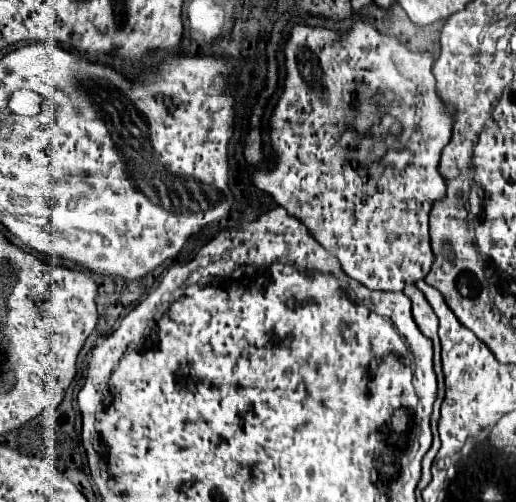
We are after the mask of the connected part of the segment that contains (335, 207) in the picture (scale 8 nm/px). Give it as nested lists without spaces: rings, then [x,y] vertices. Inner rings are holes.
[[[360,17],[349,30],[341,33],[297,26],[285,44],[285,58],[289,78],[273,111],[273,118],[270,118],[275,160],[269,168],[253,174],[255,186],[271,194],[273,200],[291,216],[303,220],[313,238],[339,258],[343,272],[365,284],[369,290],[399,292],[407,284],[423,280],[433,264],[429,244],[429,210],[435,200],[445,196],[445,180],[437,172],[437,164],[443,146],[451,138],[453,126],[453,108],[445,106],[435,94],[435,78],[431,74],[433,58],[429,54],[413,54],[399,40],[377,34],[367,17]],[[357,82],[371,88],[371,96],[379,94],[387,100],[397,100],[397,106],[403,108],[403,112],[412,112],[415,120],[415,130],[409,140],[397,144],[399,150],[411,152],[407,166],[399,170],[389,164],[377,182],[369,180],[365,166],[351,164],[347,160],[345,148],[339,144],[341,136],[337,136],[337,128],[333,128],[333,120],[337,120],[345,132],[349,132],[349,124],[355,124],[357,112],[353,112],[351,102],[357,98]]]

